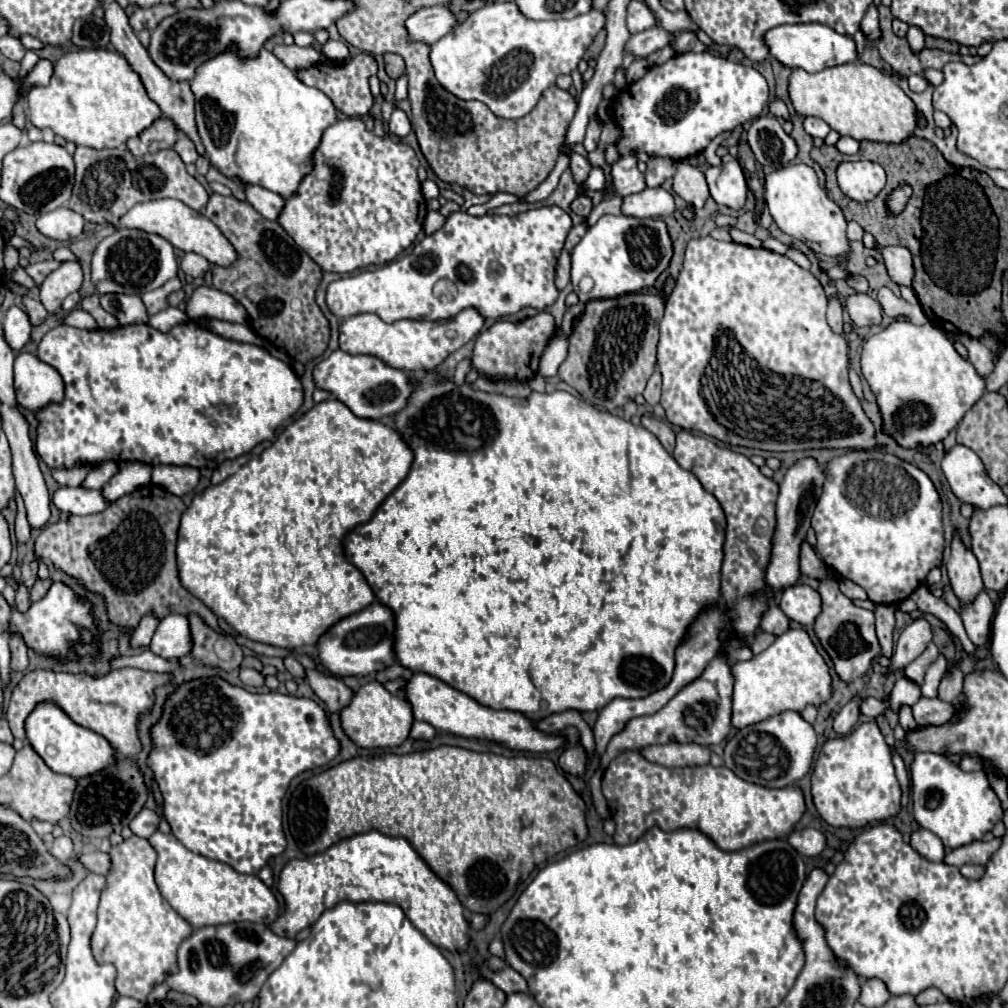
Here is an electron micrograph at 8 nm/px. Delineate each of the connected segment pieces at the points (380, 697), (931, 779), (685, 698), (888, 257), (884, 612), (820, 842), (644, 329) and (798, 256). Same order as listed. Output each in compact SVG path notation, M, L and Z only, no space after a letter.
M378 681L366 683L360 691L356 691L352 703L340 711L342 727L348 733L348 737L366 749L372 747L396 747L402 745L412 729L414 723L414 711L406 697L398 697L386 691L386 687Z
M916 753L912 761L912 807L914 819L922 829L938 835L948 849L978 841L996 821L1002 819L1002 807L990 789L984 771L962 771L950 759L936 753Z
M714 657L714 661L706 667L700 679L692 681L684 689L680 689L658 713L648 717L630 719L620 733L616 733L606 751L600 757L600 765L604 770L610 761L624 751L640 751L648 745L664 745L670 741L676 743L698 743L698 745L718 745L730 733L730 703L732 703L732 675L730 663L726 657Z
M878 247L878 253L886 265L888 277L898 285L910 285L914 277L912 255L906 247Z
M876 605L874 613L876 613L876 633L878 633L878 639L882 645L882 655L890 659L894 653L892 631L896 625L896 619L894 619L896 607L894 605Z
M806 827L806 829L800 829L800 831L792 831L788 835L788 843L800 853L800 855L806 855L806 857L814 857L814 855L820 855L822 849L826 847L826 837L812 829L812 827Z
M640 291L640 293L620 295L614 299L588 301L580 323L572 329L572 335L568 339L568 357L558 367L558 377L570 387L574 387L596 409L602 411L614 411L624 403L632 401L638 393L644 391L646 381L656 367L656 345L660 335L658 323L664 315L664 299L666 299L664 291L658 291L656 295Z
M790 245L790 251L786 253L790 259L794 259L800 267L804 267L804 269L810 269L812 267L812 263L810 263L810 259L800 251L800 249L796 249L794 245Z

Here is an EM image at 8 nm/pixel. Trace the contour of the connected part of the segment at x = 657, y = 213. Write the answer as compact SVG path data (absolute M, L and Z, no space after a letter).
M662 187L646 189L636 195L628 195L622 201L622 213L630 217L660 217L666 219L676 211L672 193Z

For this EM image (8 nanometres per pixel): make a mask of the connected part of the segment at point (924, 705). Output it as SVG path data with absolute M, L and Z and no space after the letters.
M922 697L912 709L914 709L914 719L918 725L922 725L922 723L924 725L942 725L956 713L954 705L944 703L938 697L934 697L934 699Z

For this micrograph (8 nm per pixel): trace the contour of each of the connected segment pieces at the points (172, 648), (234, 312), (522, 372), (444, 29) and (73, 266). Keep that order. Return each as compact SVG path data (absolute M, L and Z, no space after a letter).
M168 615L164 617L150 641L150 651L164 659L184 657L192 649L190 625L184 615Z
M196 287L186 303L188 319L222 319L230 323L248 323L244 307L232 295L214 287Z
M546 311L528 317L520 323L508 323L508 321L498 321L486 331L482 331L476 337L476 347L472 353L472 365L480 373L486 373L490 377L506 377L506 379L518 379L518 381L528 381L530 377L536 375L538 371L538 361L548 345L548 341L556 333L556 323L554 317Z
M448 5L440 7L430 7L430 9L420 9L412 17L406 19L406 29L410 39L424 41L424 43L436 43L444 35L452 31L452 27L460 25L468 17L466 11L452 11Z
M76 261L62 263L40 285L40 301L48 315L62 315L62 301L82 287L82 267Z

